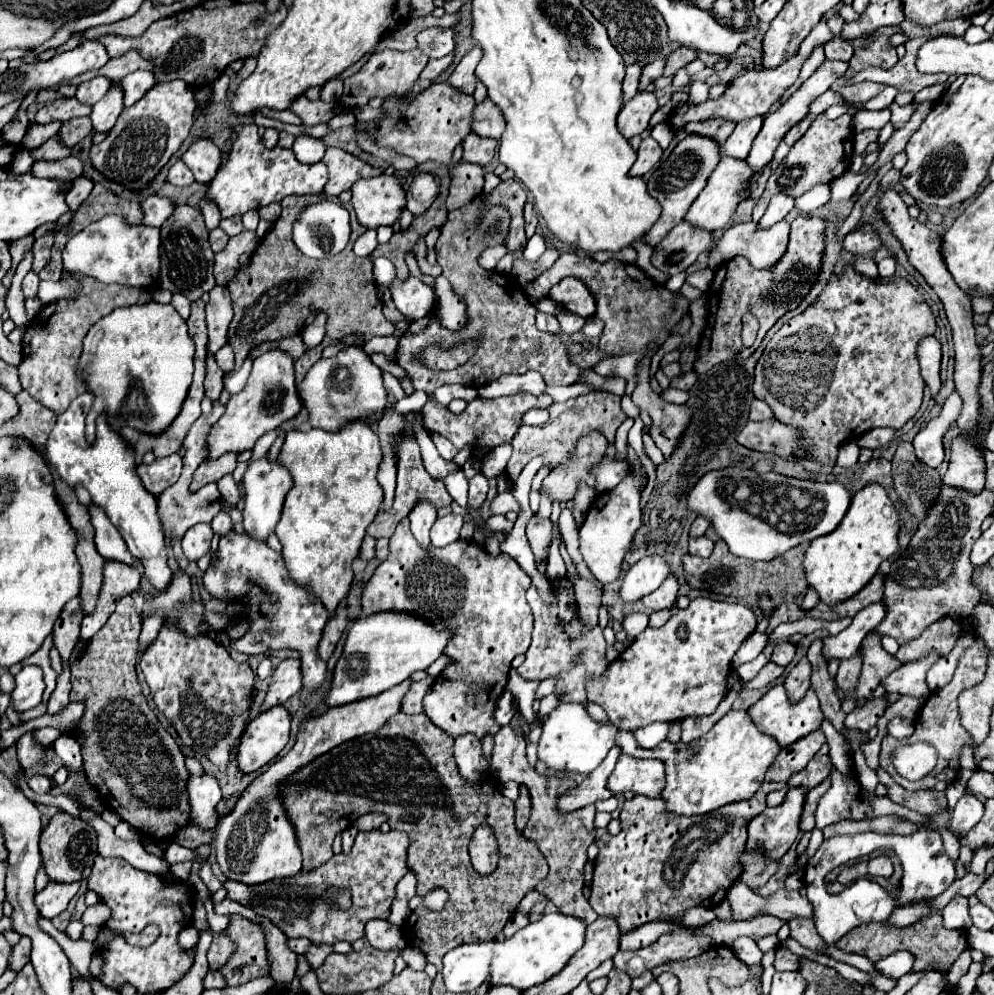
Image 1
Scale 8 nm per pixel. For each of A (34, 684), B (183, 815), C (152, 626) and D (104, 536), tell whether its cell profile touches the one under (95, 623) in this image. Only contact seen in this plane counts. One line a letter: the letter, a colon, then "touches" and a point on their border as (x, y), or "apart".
A: apart
B: touches (109, 616)
C: apart
D: touches (120, 561)

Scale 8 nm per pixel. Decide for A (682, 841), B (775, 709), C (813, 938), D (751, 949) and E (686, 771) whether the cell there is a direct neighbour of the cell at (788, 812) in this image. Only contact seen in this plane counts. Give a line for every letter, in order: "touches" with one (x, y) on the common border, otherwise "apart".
A: touches (749, 821)
B: apart
C: apart
D: apart
E: apart

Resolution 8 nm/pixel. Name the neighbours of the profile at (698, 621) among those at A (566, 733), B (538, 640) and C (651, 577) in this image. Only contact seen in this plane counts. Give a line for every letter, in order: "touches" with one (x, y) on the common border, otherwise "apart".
A: touches (615, 724)
B: touches (593, 679)
C: apart

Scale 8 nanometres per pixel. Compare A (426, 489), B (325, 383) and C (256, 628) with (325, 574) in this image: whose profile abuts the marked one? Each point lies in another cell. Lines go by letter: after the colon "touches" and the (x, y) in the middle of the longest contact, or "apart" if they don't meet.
A: touches (371, 521)
B: touches (338, 428)
C: touches (303, 585)

